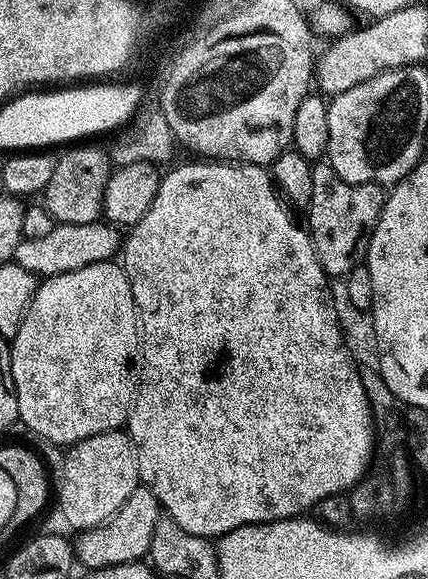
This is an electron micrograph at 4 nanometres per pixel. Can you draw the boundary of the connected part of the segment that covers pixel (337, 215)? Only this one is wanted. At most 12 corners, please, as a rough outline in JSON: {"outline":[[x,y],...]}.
{"outline":[[311,168],[311,250],[329,277],[367,258],[385,191]]}

